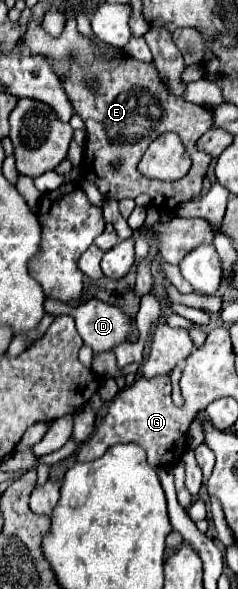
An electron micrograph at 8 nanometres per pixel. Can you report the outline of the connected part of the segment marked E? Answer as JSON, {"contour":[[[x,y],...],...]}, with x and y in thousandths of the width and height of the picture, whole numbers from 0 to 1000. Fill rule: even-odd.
{"contour":[[[408,80],[391,83],[391,93],[399,104],[374,114],[340,114],[307,100],[298,117],[265,138],[315,192],[357,205],[366,216],[366,243],[340,277],[349,301],[399,311],[441,338],[508,341],[618,328],[634,345],[702,362],[735,358],[761,345],[819,338],[845,328],[853,304],[887,277],[887,263],[828,253],[828,236],[895,216],[895,185],[786,175],[710,158],[710,151],[668,138],[643,107],[592,107],[550,97],[450,97]],[[382,131],[408,131],[399,154],[357,144],[357,138]],[[702,222],[727,222],[761,233],[811,270],[794,294],[735,311],[626,304],[576,287],[576,277],[592,273],[592,263],[626,243]],[[475,270],[508,270],[500,287],[466,287]]]}

